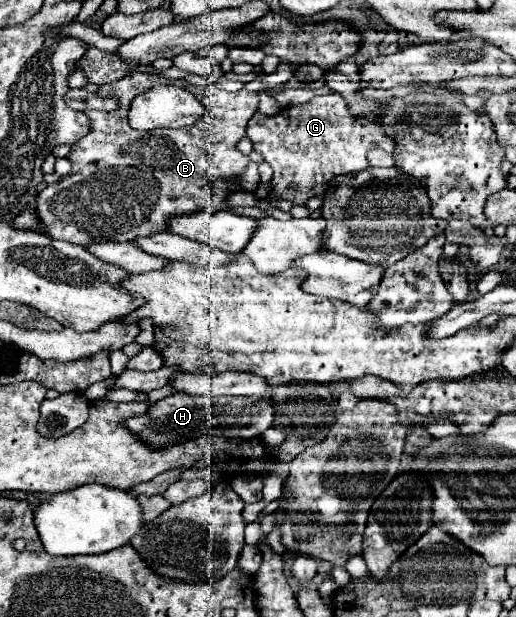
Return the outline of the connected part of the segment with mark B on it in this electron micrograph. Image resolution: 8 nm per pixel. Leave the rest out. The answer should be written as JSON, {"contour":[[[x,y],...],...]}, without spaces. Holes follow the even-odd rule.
{"contour":[[[133,71],[115,83],[101,85],[97,95],[113,97],[121,105],[111,113],[85,111],[91,119],[91,129],[67,155],[71,173],[47,185],[37,195],[35,209],[49,237],[75,245],[105,241],[125,243],[167,231],[171,217],[197,211],[215,213],[229,207],[227,195],[237,191],[239,177],[247,171],[249,163],[249,157],[237,151],[237,143],[245,137],[247,121],[257,111],[257,93],[247,89],[229,93],[215,85],[193,87],[185,81]],[[159,83],[175,85],[195,95],[205,107],[203,117],[183,129],[131,129],[127,123],[131,101]]]}

